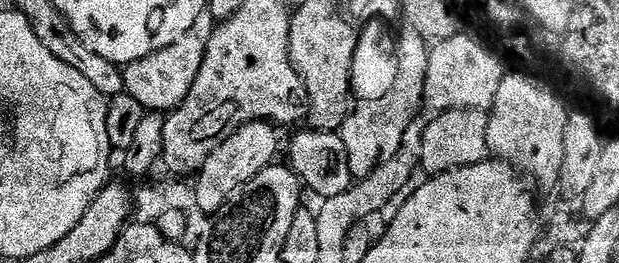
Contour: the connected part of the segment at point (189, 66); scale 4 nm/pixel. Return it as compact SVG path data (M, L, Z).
M194 39L177 40L172 46L154 53L153 56L125 65L126 95L134 98L147 113L169 114L179 108L188 98L206 57L206 40Z

